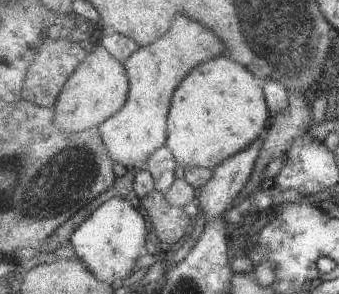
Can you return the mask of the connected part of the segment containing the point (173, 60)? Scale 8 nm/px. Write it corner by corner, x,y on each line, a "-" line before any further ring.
176,16
176,24
172,26
172,32
168,32
166,36
162,36
156,44
139,47
128,60
125,60
123,65
129,78
129,91
126,104
119,113
111,116
106,122
98,126
114,162
120,162
120,164
130,171
133,169
137,171
145,169
147,160
151,158
151,155
160,147
167,146
167,122
176,89
199,64
216,58
220,54
224,54
224,46
214,36
214,32
210,32
208,28
204,28
202,24
198,24
198,22
194,22
194,20
186,18
186,16

